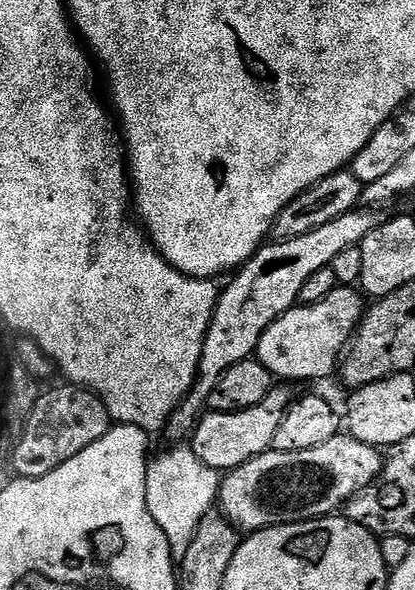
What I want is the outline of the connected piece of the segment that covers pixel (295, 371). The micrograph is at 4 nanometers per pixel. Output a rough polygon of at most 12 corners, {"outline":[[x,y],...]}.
{"outline":[[339,285],[268,325],[257,358],[278,381],[328,378],[362,324]]}

